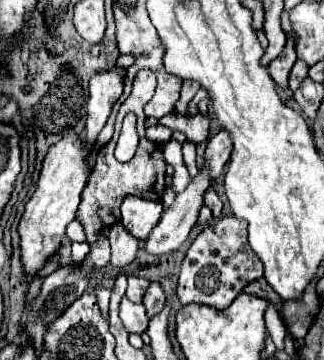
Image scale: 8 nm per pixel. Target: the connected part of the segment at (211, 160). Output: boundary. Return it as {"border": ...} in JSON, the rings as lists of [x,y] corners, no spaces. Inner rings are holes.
{"border":[[[224,130],[214,134],[208,140],[204,158],[206,158],[208,170],[210,170],[210,182],[214,182],[224,172],[224,166],[226,166],[226,162],[230,158],[230,152],[232,152],[232,140]]]}

